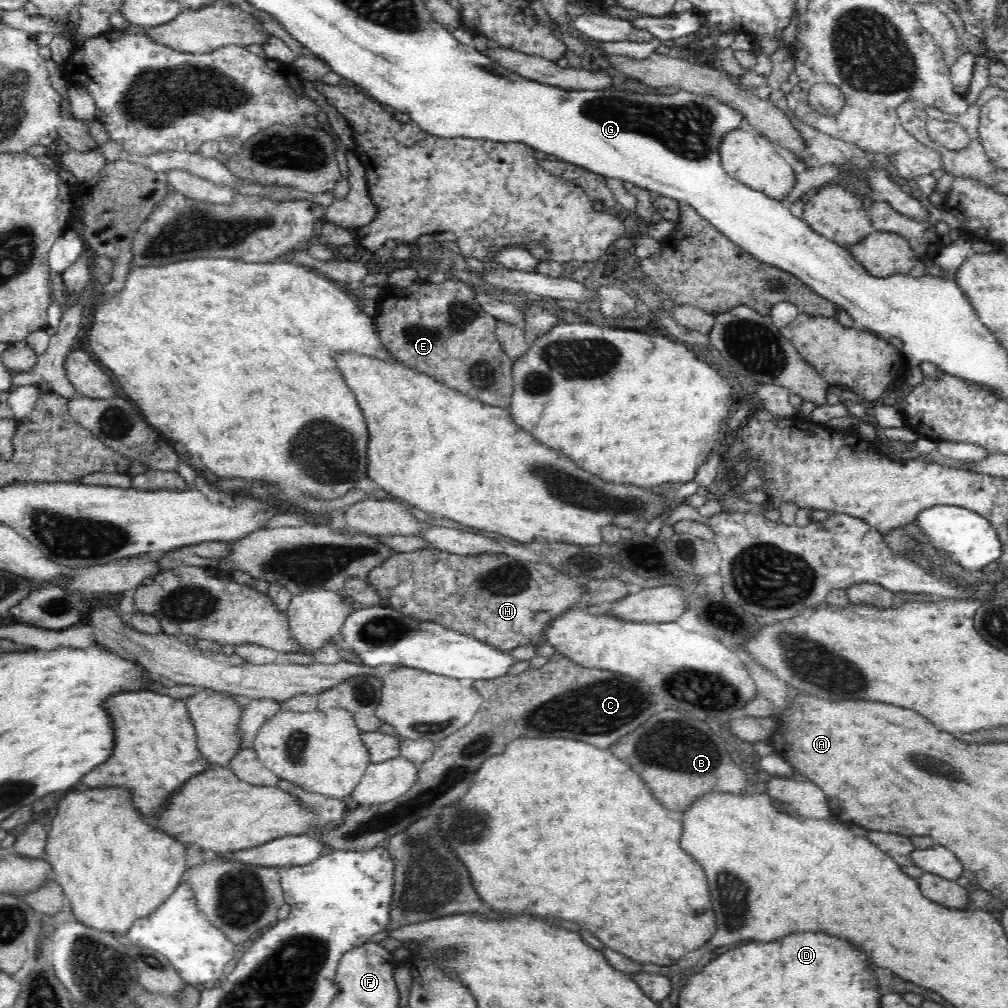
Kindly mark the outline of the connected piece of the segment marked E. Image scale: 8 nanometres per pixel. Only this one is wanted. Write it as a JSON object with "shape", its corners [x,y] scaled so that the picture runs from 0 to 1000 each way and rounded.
{"shape":[[[443,276],[439,280],[427,280],[422,277],[409,280],[401,286],[385,284],[374,298],[374,309],[370,313],[371,322],[375,326],[379,346],[383,346],[391,356],[406,365],[425,370],[433,378],[454,387],[469,397],[504,405],[510,387],[507,366],[511,357],[502,351],[494,338],[491,315],[480,309],[478,301],[472,297],[476,290],[475,287],[460,282],[458,278],[449,276]]]}

